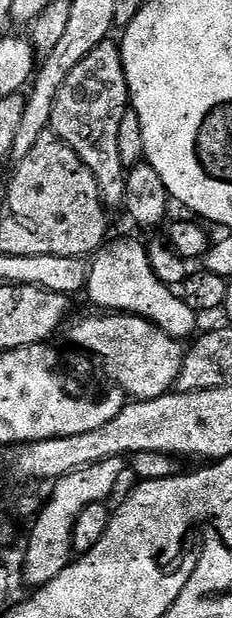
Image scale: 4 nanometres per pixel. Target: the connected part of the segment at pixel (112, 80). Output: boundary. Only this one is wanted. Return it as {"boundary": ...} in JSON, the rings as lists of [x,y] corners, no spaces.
{"boundary":[[[108,40],[97,44],[69,76],[65,76],[65,84],[61,84],[61,92],[57,92],[57,100],[53,104],[50,133],[55,134],[93,172],[95,183],[99,186],[99,197],[104,207],[117,208],[123,206],[125,196],[125,168],[121,164],[121,156],[117,152],[117,131],[121,129],[121,116],[129,108],[129,95],[123,52],[120,43]]]}

